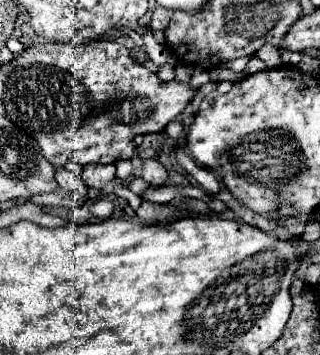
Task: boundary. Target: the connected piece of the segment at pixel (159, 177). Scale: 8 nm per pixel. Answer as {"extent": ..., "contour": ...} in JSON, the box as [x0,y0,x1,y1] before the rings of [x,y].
{"extent":[141,159,169,185],"contour":[[[149,159],[143,163],[143,175],[141,177],[149,185],[165,185],[169,179],[169,173],[165,171],[165,167],[159,161]]]}

